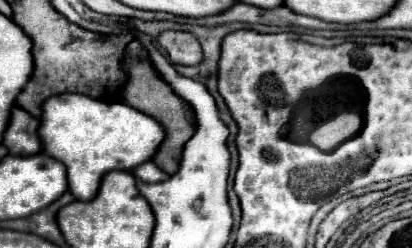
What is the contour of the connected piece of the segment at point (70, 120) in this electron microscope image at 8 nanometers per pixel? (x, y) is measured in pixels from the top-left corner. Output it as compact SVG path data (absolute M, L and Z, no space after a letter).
M58 94L42 104L44 152L62 160L68 168L68 188L78 200L92 200L102 178L112 170L126 170L152 160L166 138L156 118L122 102L96 100L84 94Z

